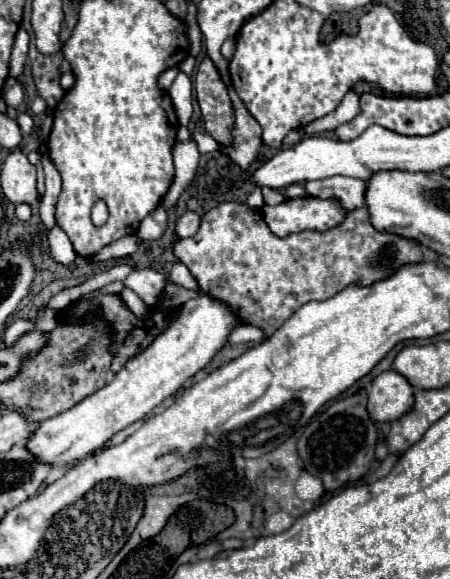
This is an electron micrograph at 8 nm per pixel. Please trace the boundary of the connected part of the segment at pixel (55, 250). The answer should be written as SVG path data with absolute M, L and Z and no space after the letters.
M56 225L48 231L48 245L50 245L50 257L63 265L74 263L74 249L66 233Z

